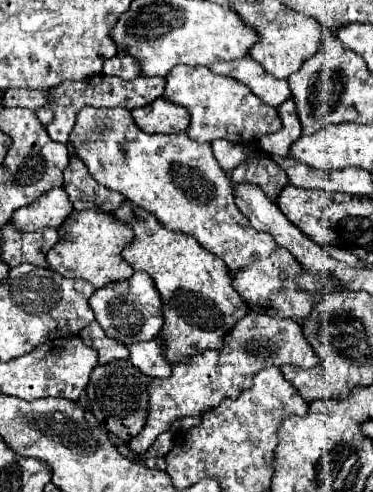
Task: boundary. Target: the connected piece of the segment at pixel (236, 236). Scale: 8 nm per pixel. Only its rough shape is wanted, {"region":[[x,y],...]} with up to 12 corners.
{"region":[[83,108],[69,142],[99,184],[219,256],[255,314],[323,292],[237,210],[211,144]]}

